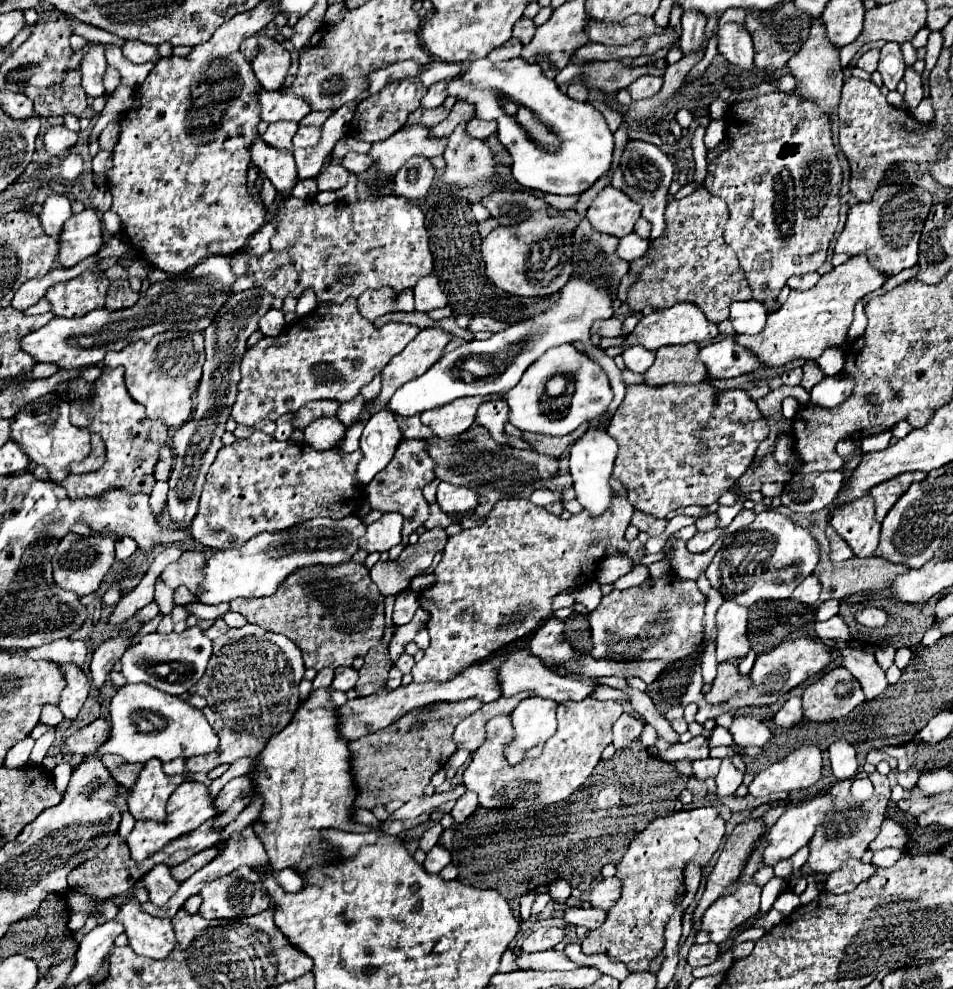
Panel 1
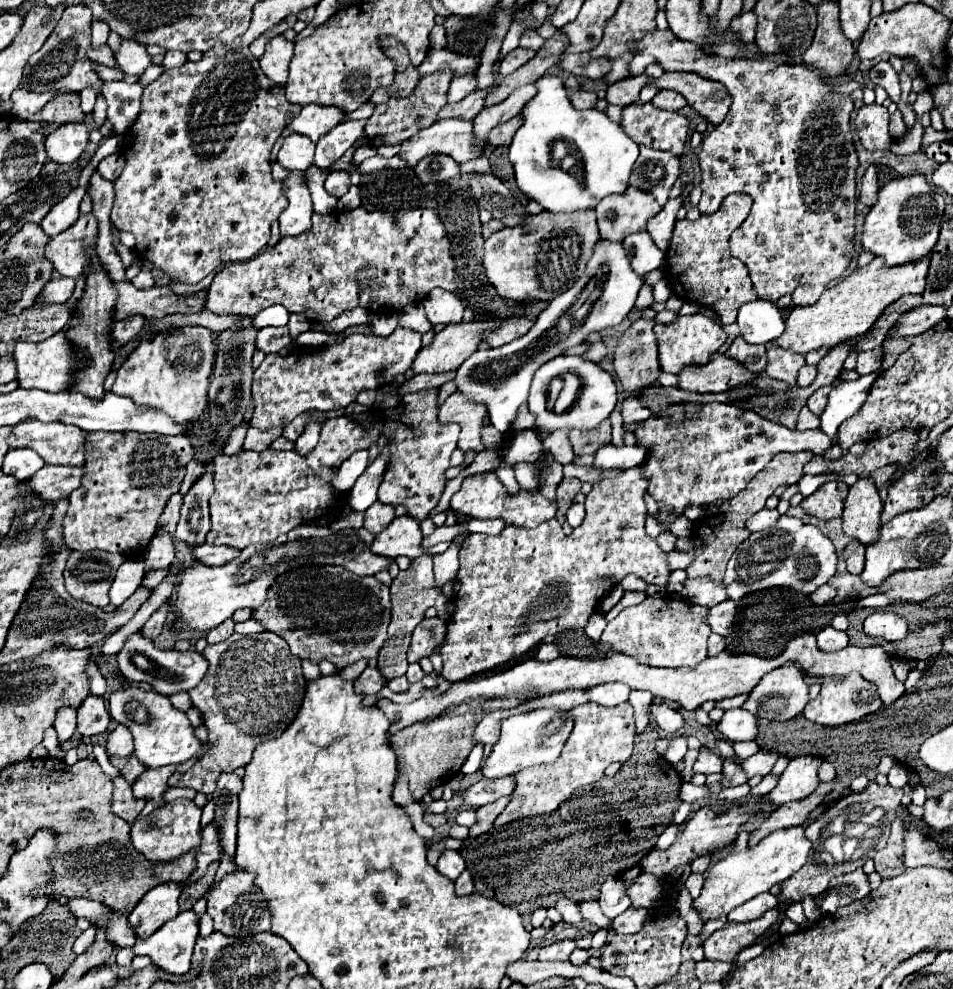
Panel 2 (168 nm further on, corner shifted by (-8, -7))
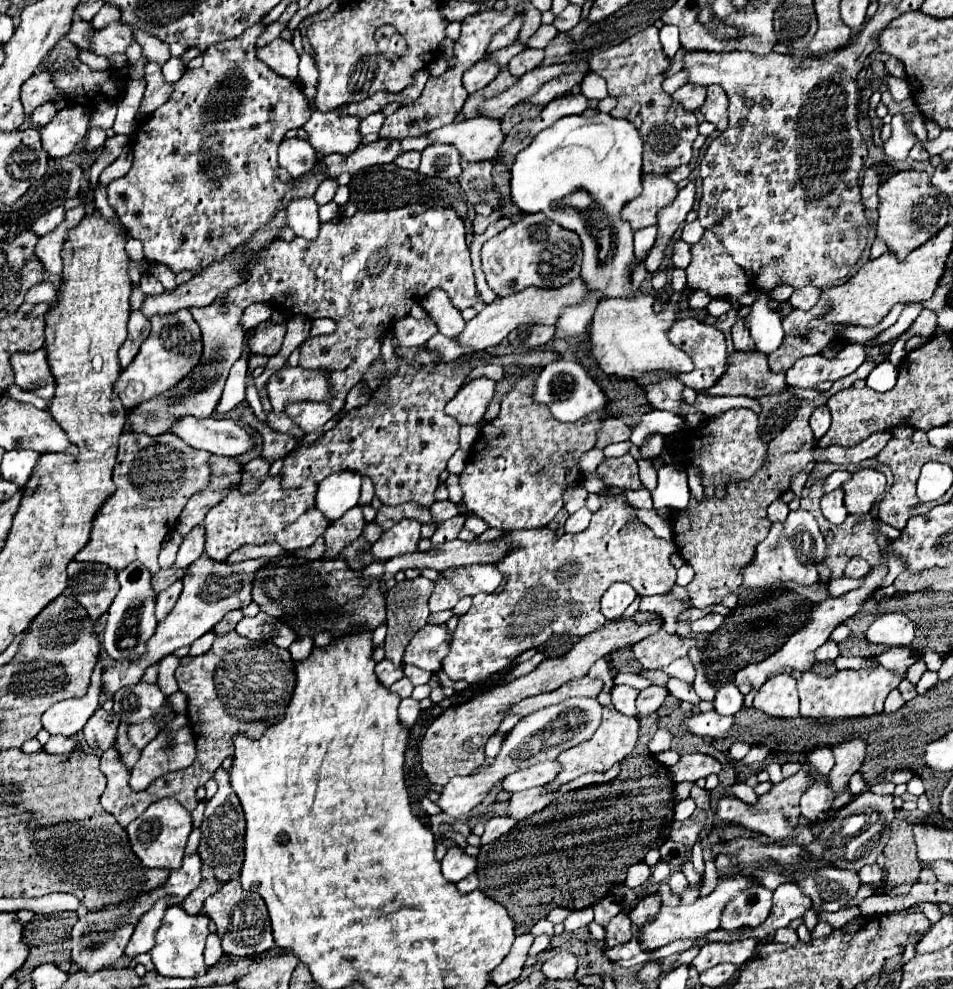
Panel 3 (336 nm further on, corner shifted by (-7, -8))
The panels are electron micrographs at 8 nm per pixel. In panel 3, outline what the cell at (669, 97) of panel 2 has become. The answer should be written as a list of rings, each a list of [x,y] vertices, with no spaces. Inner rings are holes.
[[[687,83],[687,85],[679,87],[671,97],[673,97],[673,101],[677,101],[685,111],[695,111],[695,109],[699,109],[699,107],[703,105],[705,87]]]

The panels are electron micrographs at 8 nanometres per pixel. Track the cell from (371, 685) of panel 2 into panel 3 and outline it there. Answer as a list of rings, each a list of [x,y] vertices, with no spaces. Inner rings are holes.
[[[383,659],[375,667],[375,675],[377,675],[379,683],[383,683],[383,687],[391,687],[395,681],[399,681],[403,677],[403,671],[401,671],[401,667],[395,669],[395,665],[391,665],[387,659]]]

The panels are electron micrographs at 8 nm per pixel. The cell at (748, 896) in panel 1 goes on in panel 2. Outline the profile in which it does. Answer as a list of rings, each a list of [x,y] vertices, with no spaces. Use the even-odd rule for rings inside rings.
[[[768,910],[762,918],[746,922],[746,924],[734,924],[728,922],[724,928],[716,930],[706,942],[704,942],[704,958],[706,960],[722,960],[722,962],[734,962],[738,952],[754,944],[776,920],[778,910]]]

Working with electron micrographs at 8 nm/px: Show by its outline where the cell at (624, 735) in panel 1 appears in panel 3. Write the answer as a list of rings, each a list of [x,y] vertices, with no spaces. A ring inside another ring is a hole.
[[[647,687],[647,689],[643,689],[643,691],[639,693],[639,697],[637,697],[639,719],[653,715],[653,713],[663,705],[667,693],[669,693],[669,691],[663,689],[663,687]]]

